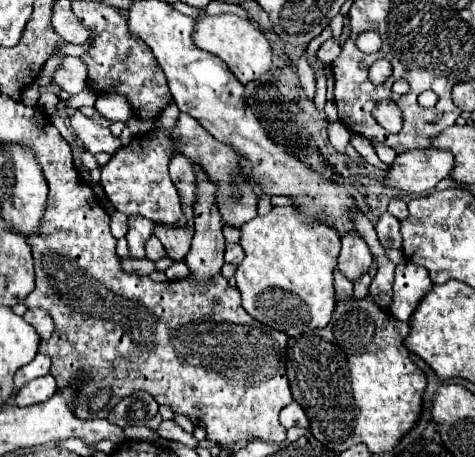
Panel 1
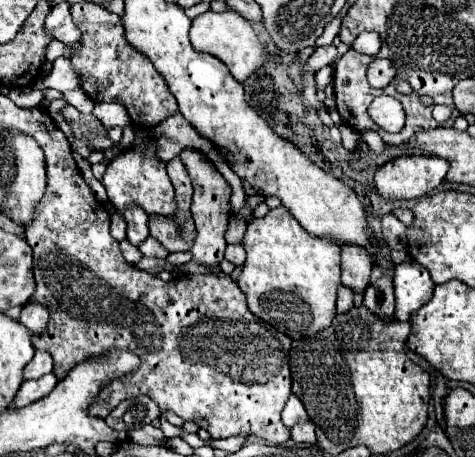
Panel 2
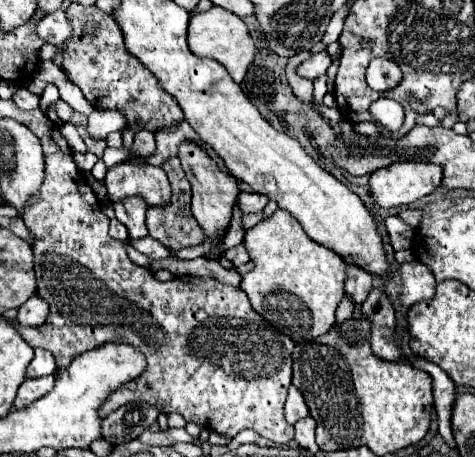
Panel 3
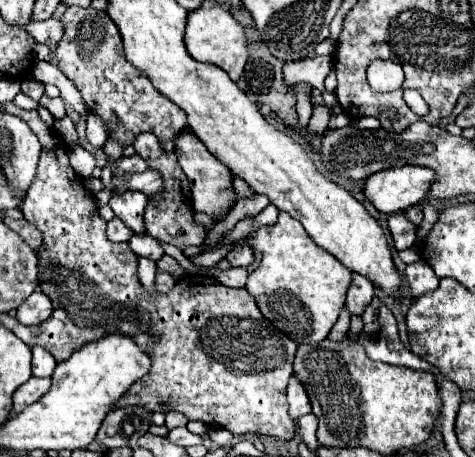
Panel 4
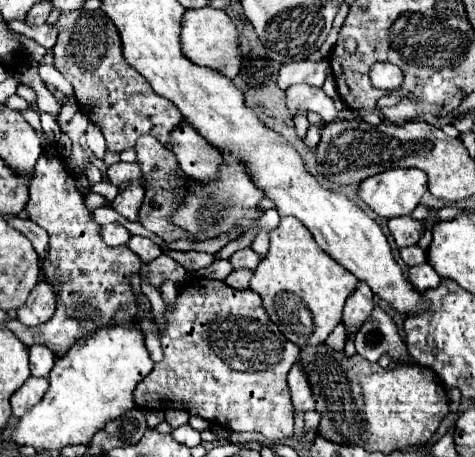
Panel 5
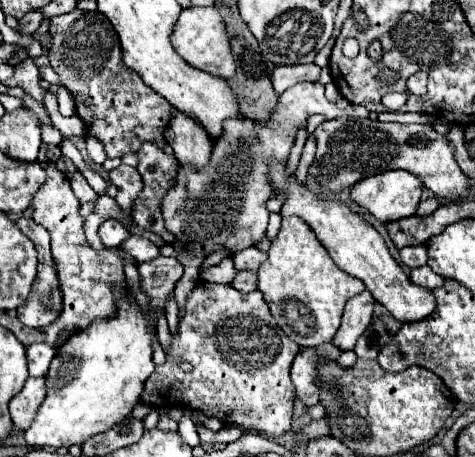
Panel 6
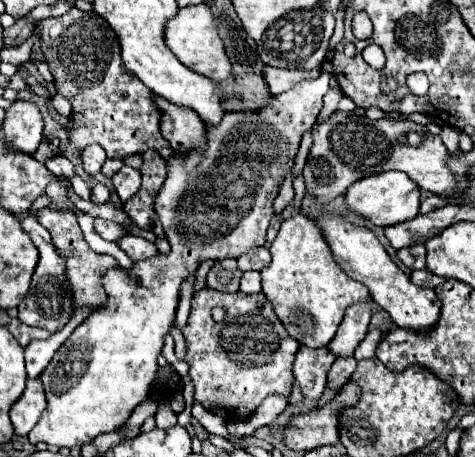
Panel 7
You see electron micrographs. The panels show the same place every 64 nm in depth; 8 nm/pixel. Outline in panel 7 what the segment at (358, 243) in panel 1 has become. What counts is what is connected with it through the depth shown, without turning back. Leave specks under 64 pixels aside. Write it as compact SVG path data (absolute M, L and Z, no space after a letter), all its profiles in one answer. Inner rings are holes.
M372 302L350 306L346 310L346 316L344 316L336 336L328 344L328 350L336 358L354 356L354 350L358 348L358 344L366 336L366 330L368 330L368 324L370 324L370 316L372 316Z

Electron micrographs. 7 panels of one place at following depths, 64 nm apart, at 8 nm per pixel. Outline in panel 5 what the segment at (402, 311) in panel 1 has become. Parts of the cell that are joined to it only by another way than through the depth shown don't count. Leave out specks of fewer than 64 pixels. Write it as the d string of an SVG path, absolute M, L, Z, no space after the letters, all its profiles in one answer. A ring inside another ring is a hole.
M420 264L420 266L412 266L412 268L410 268L408 280L412 282L412 286L414 286L418 292L426 292L426 290L430 290L430 288L438 288L438 284L440 284L442 278L432 270L430 264Z

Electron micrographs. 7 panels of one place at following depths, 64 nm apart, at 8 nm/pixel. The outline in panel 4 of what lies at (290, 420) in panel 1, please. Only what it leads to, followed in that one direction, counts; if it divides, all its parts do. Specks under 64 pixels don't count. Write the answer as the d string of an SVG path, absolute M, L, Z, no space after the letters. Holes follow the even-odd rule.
M292 376L288 382L288 404L290 404L290 416L294 420L312 412L308 394L304 392L304 386L300 386L300 380L296 380L296 376Z

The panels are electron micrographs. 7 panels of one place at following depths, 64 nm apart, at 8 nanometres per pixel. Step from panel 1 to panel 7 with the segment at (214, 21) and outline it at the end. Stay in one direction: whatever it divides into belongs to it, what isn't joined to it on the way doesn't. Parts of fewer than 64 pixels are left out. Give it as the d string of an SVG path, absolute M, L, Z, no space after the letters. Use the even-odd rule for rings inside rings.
M204 4L198 6L186 6L180 8L176 12L176 16L172 20L168 20L168 24L164 26L164 42L168 44L168 48L172 50L172 54L190 70L220 82L226 80L230 76L232 64L224 52L224 44L218 36L216 24L214 24L214 16L208 8L204 8Z

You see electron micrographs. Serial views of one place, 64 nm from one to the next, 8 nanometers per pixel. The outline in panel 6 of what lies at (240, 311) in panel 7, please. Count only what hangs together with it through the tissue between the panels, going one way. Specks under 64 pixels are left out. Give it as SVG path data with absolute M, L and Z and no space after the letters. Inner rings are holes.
M202 282L198 284L188 302L186 302L186 316L180 320L180 326L178 326L178 334L172 336L172 348L170 348L170 354L166 356L166 362L162 366L156 366L156 370L152 372L152 376L146 380L146 386L144 386L144 394L142 394L142 402L148 402L148 404L154 404L154 406L168 406L168 408L174 408L174 406L184 406L188 404L192 410L202 410L206 416L214 416L218 420L222 420L224 424L240 424L244 426L246 430L258 430L262 434L266 434L268 438L276 438L276 436L282 436L286 430L290 430L290 420L292 420L292 402L294 402L294 384L290 380L290 366L292 366L292 360L294 356L298 354L300 346L296 342L292 342L288 336L284 336L284 332L276 326L276 320L272 320L272 314L268 310L268 304L264 302L264 296L260 296L260 292L238 292L236 288L232 286L222 286L222 284L208 284L208 282ZM180 362L190 362L192 364L192 370L186 374L184 370L180 370Z

